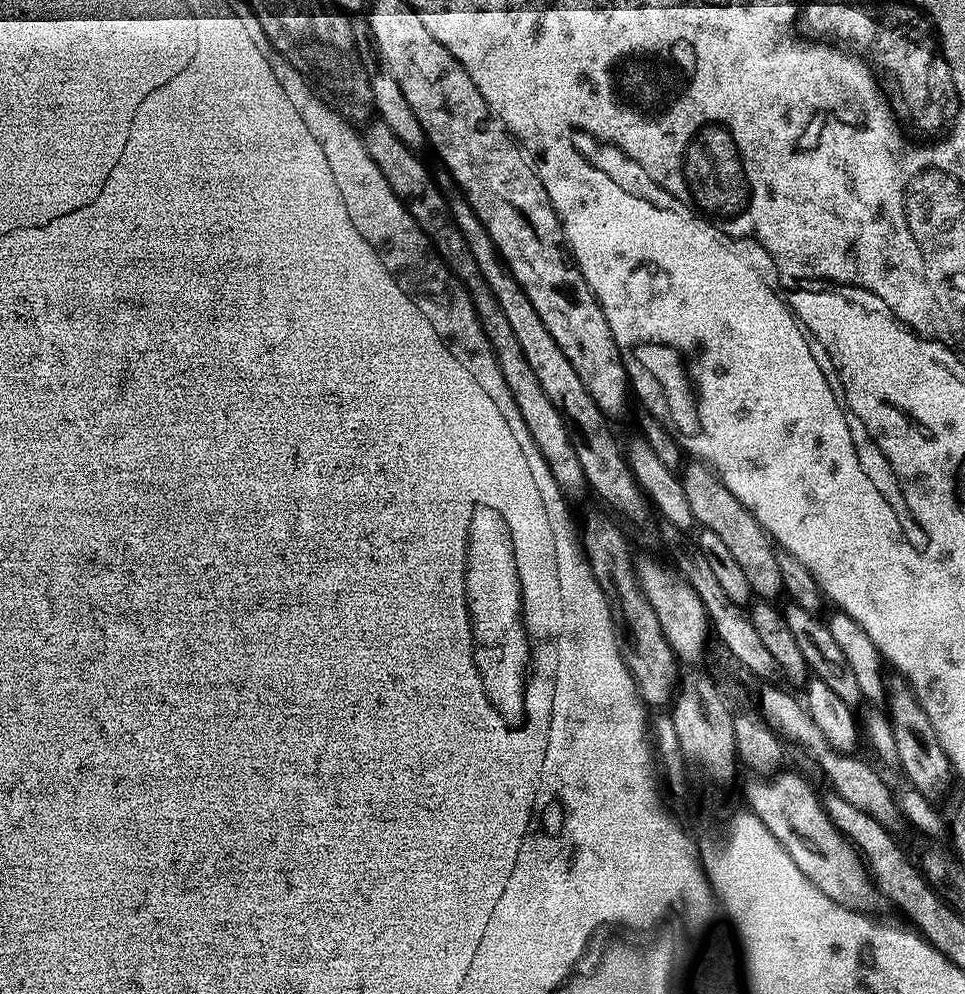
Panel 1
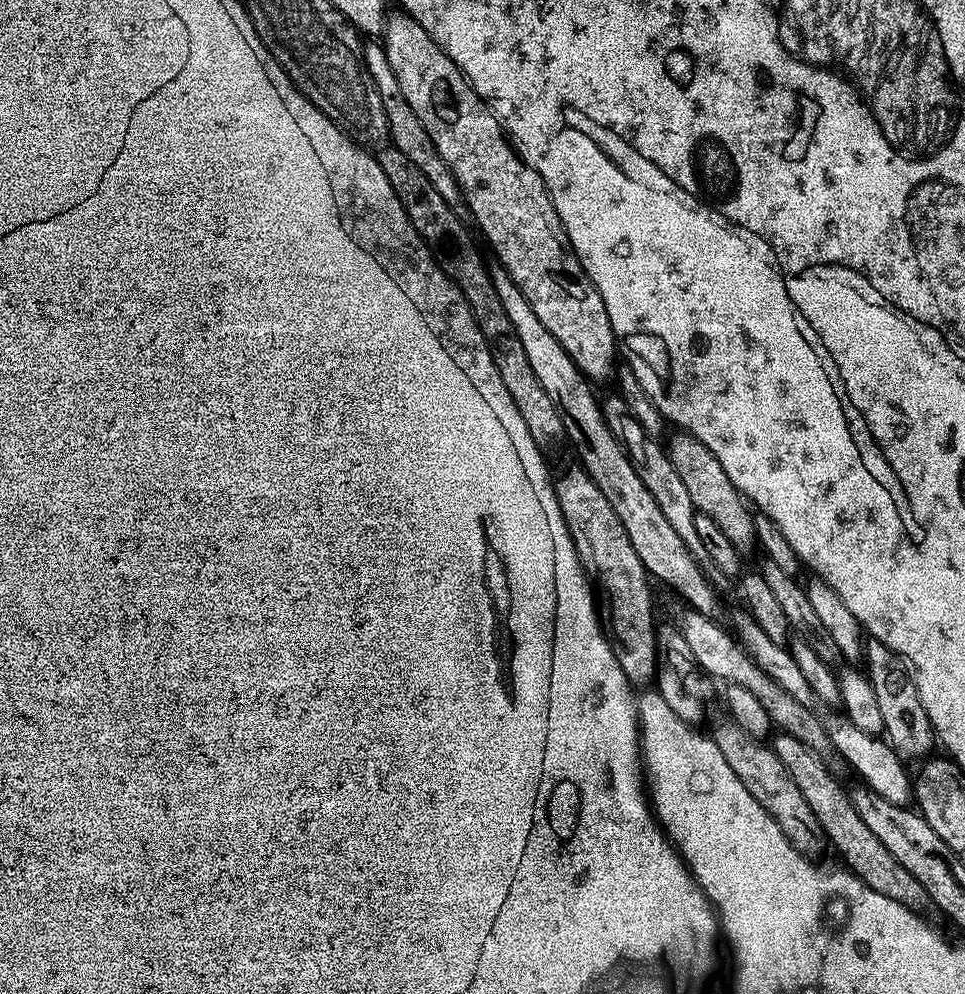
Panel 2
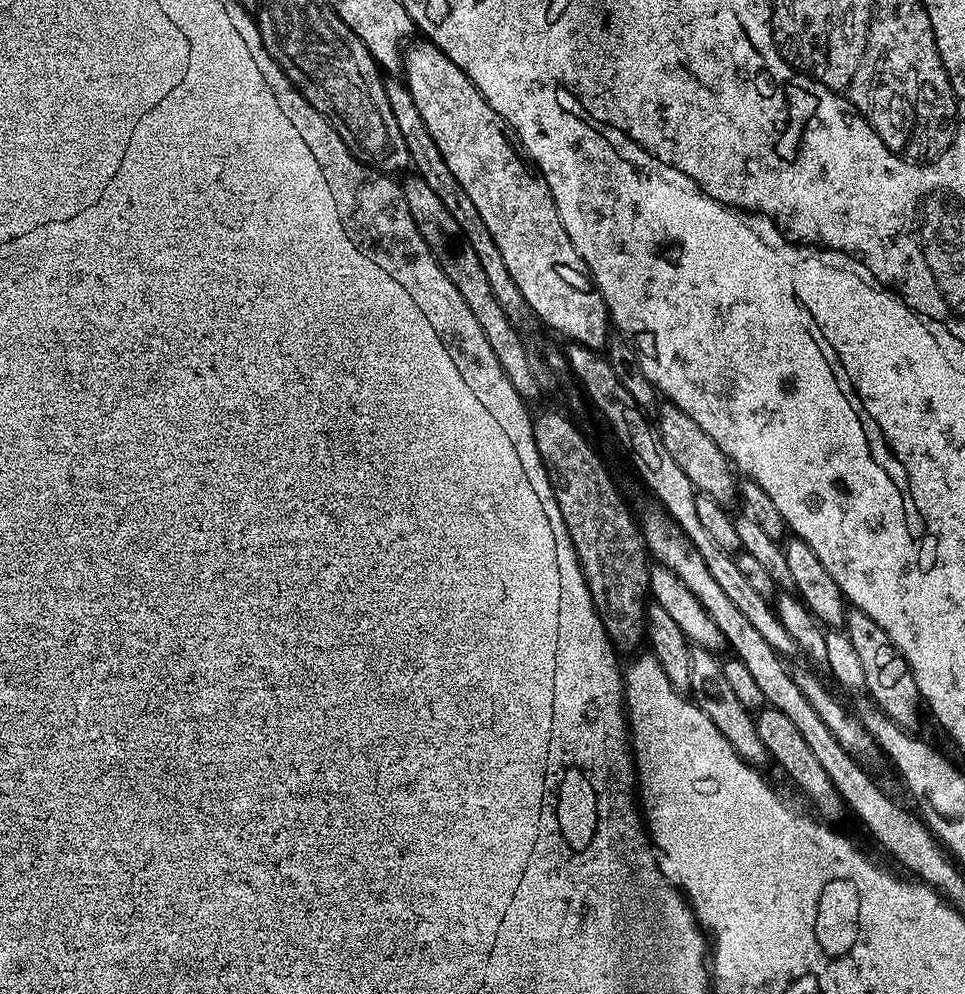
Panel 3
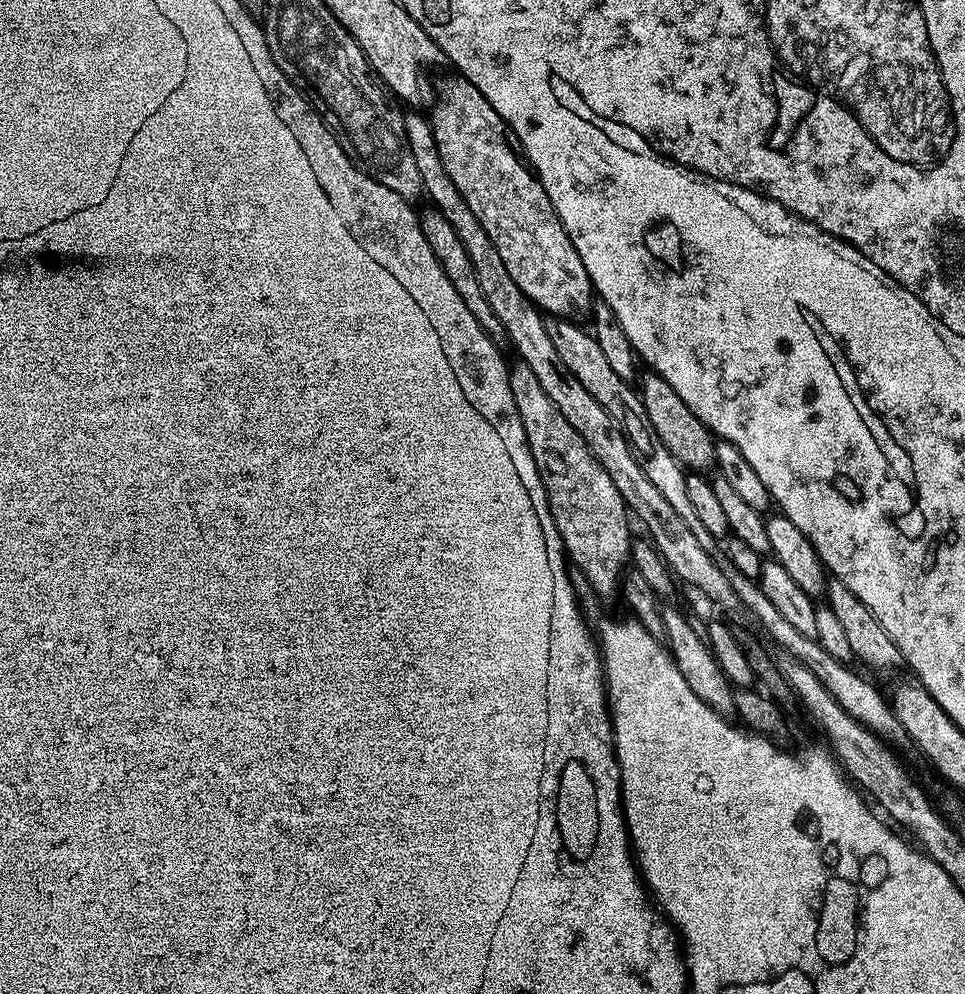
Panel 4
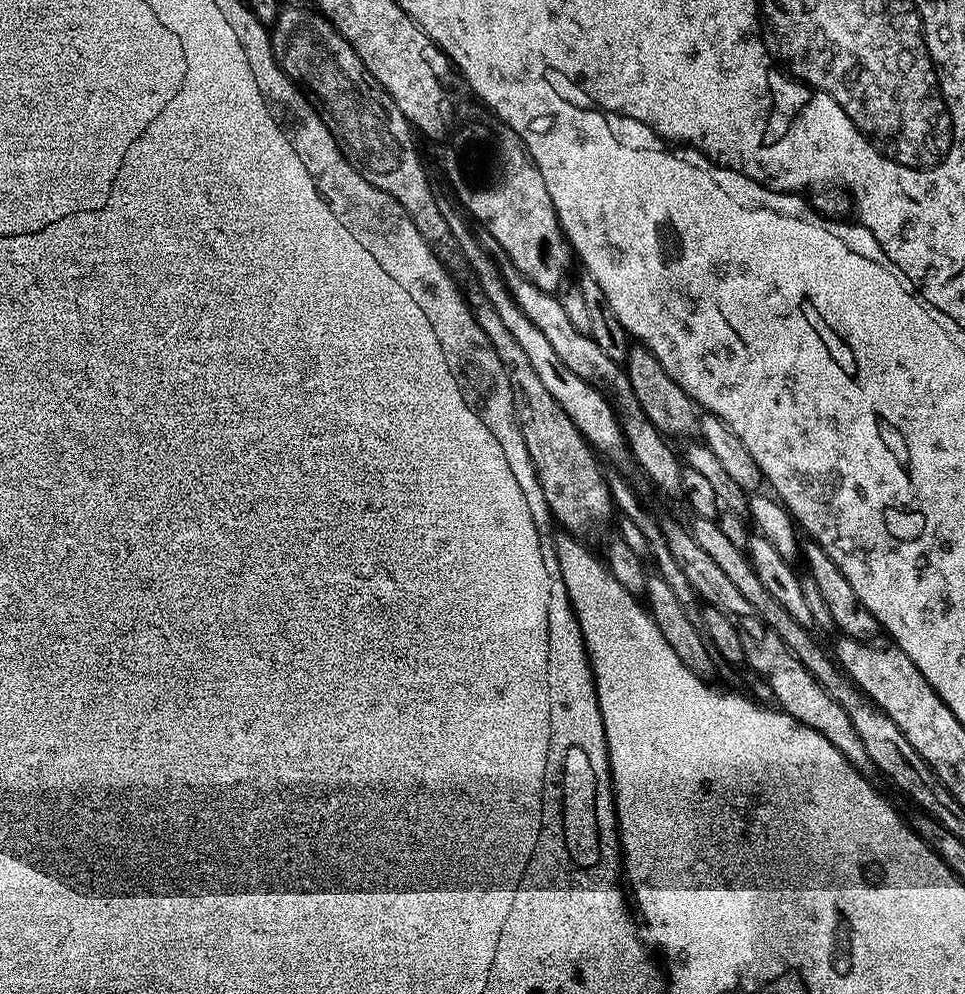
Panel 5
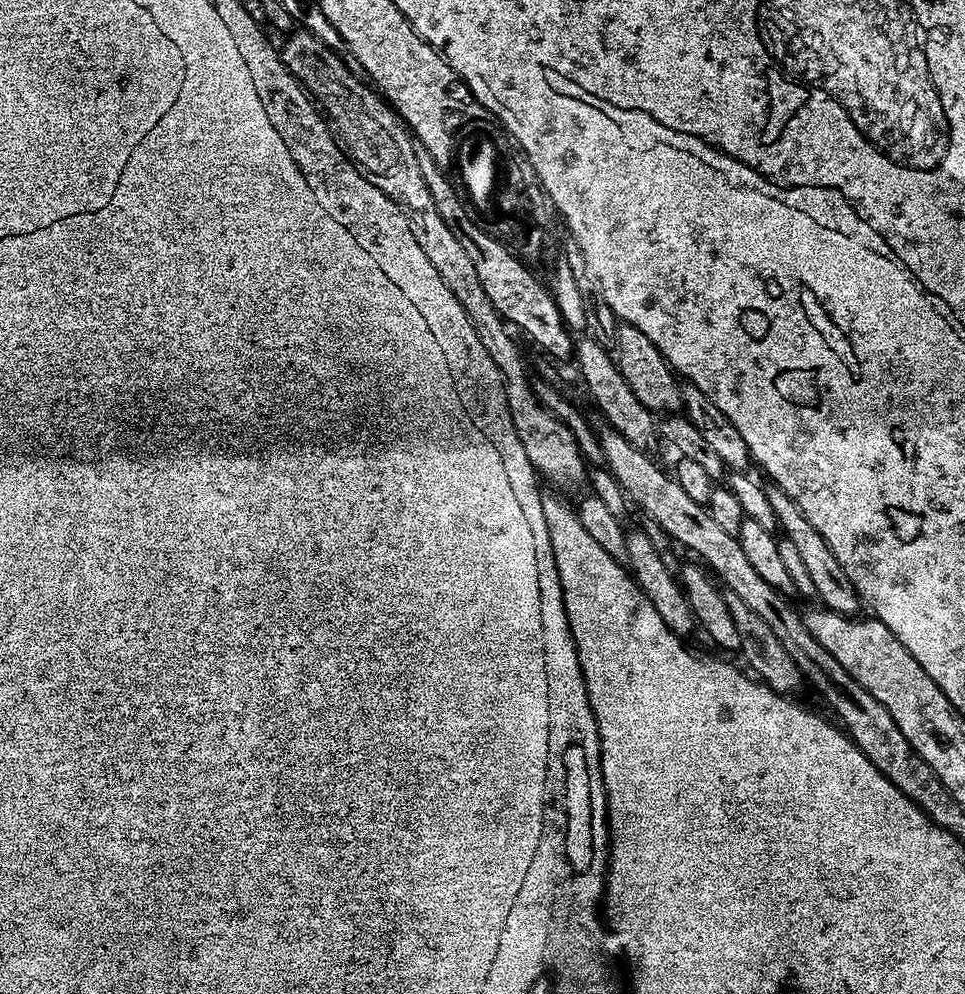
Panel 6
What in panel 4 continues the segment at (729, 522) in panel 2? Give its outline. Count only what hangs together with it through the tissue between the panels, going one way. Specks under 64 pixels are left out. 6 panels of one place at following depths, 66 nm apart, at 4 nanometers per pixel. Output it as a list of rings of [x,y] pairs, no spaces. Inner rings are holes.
[[[648,370],[645,376],[641,375],[638,380],[638,393],[642,406],[645,407],[649,416],[650,425],[657,431],[658,438],[662,440],[662,445],[675,458],[677,463],[688,470],[708,470],[716,463],[716,440],[708,427],[698,419],[694,410],[678,398],[674,386],[666,382],[658,373]],[[640,382],[640,384],[639,384]]]

